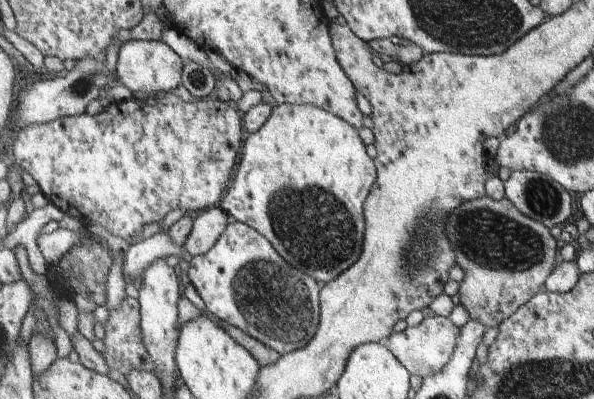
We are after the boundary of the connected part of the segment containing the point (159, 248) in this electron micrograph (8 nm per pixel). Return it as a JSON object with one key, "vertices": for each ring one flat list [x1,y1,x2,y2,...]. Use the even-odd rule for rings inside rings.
{"vertices":[[160,232,143,240,137,244,130,245,130,249,124,257,124,266,122,273,129,274,129,278,135,278,137,282,127,282,127,295,132,298,140,298,140,289,138,280,143,276,147,268,151,268,153,262,157,260,165,260,169,256,178,259,178,265,181,272,186,273,190,270,190,263,187,263,183,258,183,246,173,242,173,236,169,232]]}

